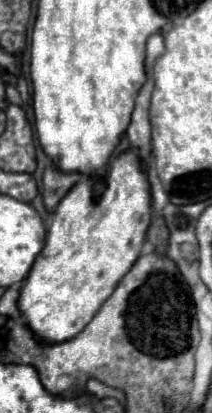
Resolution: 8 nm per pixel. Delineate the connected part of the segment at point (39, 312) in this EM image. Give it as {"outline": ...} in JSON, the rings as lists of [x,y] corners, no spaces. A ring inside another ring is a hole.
{"outline":[[[126,151],[110,165],[106,189],[94,197],[92,179],[80,181],[58,203],[46,245],[36,257],[18,297],[18,309],[28,329],[42,343],[62,343],[76,337],[112,295],[118,281],[140,255],[150,227],[150,183],[134,151]]]}

